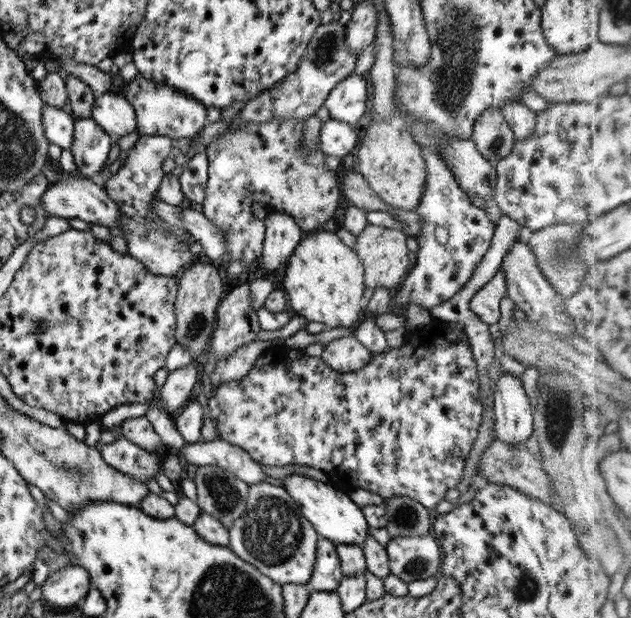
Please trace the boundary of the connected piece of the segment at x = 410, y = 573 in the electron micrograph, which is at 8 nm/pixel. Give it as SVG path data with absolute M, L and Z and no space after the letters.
M429 533L392 537L385 550L390 572L406 583L440 574L440 546Z

